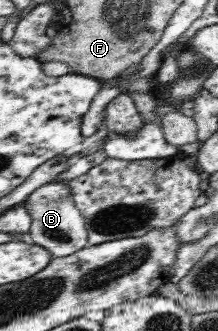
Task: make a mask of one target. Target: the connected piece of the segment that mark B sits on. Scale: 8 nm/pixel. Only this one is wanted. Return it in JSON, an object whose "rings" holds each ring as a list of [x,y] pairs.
{"rings":[[[54,180],[38,187],[23,203],[29,212],[27,231],[31,242],[49,250],[54,258],[73,255],[90,246],[85,220],[71,195],[70,186],[65,180]]]}

